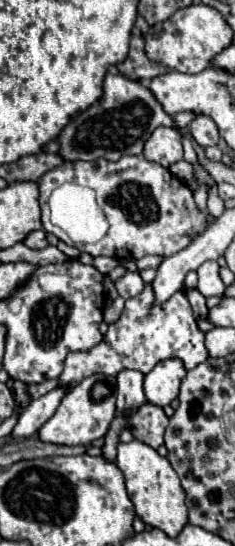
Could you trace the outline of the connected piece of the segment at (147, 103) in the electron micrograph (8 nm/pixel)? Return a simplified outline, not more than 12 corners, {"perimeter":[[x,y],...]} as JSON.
{"perimeter":[[108,73],[102,99],[60,133],[66,161],[140,155],[174,121],[138,79]]}

